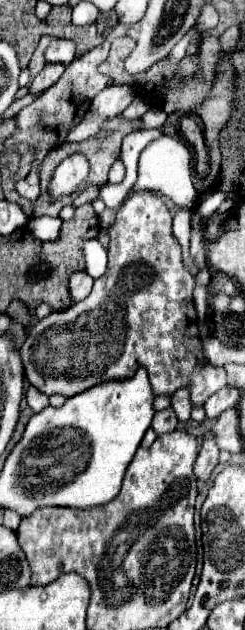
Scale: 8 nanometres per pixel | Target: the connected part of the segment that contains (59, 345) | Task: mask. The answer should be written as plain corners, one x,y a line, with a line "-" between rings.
130,192
116,214
116,224
110,230
108,270
102,278
94,280
90,296
74,302
68,310
52,312
42,318
28,334
22,346
22,362
26,380
46,396
62,394
76,396
106,380
126,380
134,376
138,366
146,368
154,396
174,396
176,390
190,390
190,404
202,406
210,394
227,386
224,368
212,366
202,348
198,334
197,314
192,302
194,278
182,264
182,250
172,234
172,216
154,192

